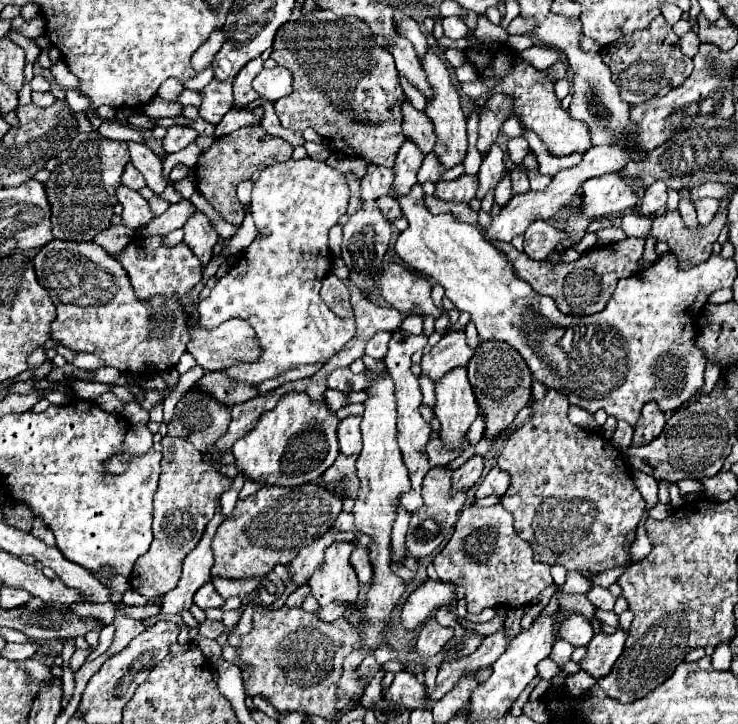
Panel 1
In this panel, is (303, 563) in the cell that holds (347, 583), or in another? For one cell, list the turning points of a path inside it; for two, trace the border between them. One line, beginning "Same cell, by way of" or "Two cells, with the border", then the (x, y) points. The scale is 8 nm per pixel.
Two cells, with the border (308, 583), (312, 574), (323, 564), (323, 557), (328, 546), (331, 546), (335, 541), (355, 541)

